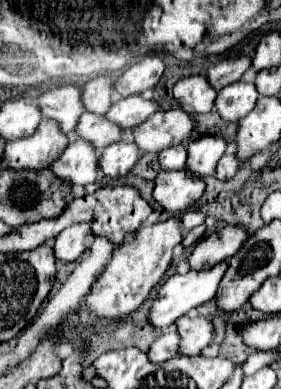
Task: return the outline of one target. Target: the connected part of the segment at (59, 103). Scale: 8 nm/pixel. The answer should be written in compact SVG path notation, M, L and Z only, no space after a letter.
M60 85L38 95L38 105L44 117L58 121L68 137L76 135L76 121L80 121L80 115L86 113L80 95L82 87L76 85Z

